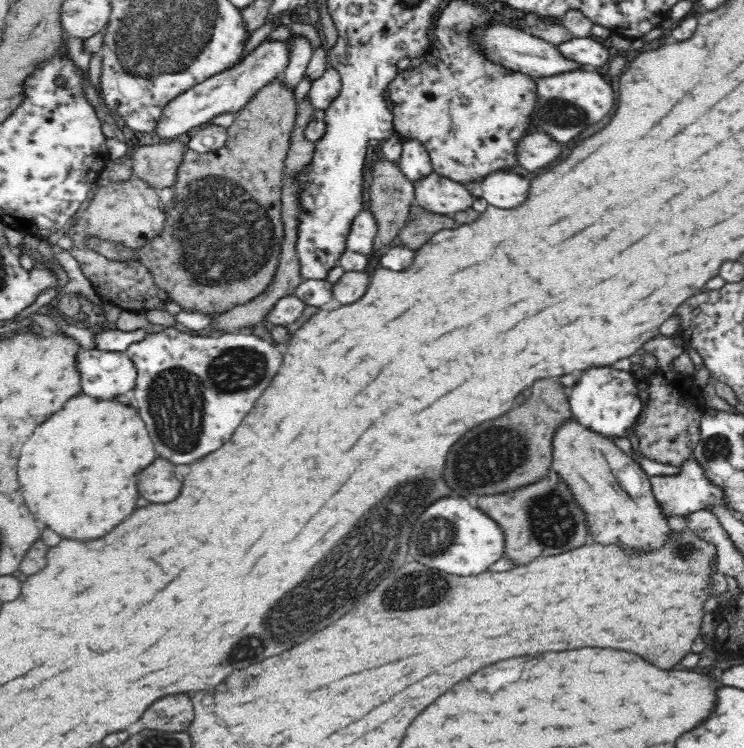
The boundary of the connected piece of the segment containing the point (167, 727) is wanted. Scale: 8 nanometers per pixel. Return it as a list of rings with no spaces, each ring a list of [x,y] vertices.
[[[186,694],[164,696],[154,702],[142,716],[144,728],[166,732],[182,732],[190,728],[194,720],[194,708]]]

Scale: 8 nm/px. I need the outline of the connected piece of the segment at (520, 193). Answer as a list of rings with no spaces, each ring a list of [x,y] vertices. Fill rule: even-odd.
[[[496,171],[486,175],[480,183],[484,198],[496,208],[516,208],[526,202],[530,192],[530,182],[518,174]]]

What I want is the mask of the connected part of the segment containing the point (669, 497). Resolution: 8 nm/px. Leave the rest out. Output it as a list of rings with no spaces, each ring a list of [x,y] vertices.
[[[694,457],[688,458],[685,464],[680,466],[679,474],[674,476],[651,476],[649,481],[655,499],[668,519],[672,518],[672,516],[686,517],[690,512],[697,510],[710,510],[713,505],[722,502],[723,492],[721,486],[716,486],[711,483],[710,479],[706,479],[702,467],[698,465]]]

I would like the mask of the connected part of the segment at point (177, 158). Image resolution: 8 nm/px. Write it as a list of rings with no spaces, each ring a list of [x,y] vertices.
[[[184,137],[136,148],[130,156],[134,178],[144,179],[157,190],[172,187],[186,148]]]

